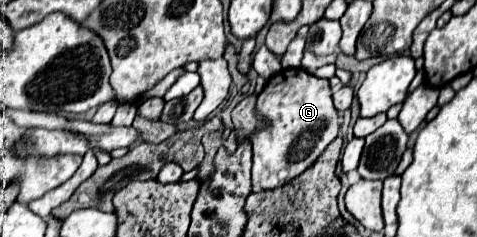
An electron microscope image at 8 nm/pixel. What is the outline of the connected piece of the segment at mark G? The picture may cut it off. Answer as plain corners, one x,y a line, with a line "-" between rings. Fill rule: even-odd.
285,69
273,75
257,95
255,111
265,125
245,139
253,149
253,191
275,189
289,183
309,169
339,135
339,115
333,107
329,81
317,79
303,69

